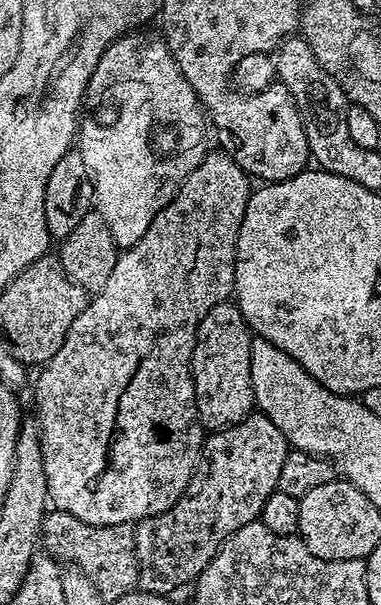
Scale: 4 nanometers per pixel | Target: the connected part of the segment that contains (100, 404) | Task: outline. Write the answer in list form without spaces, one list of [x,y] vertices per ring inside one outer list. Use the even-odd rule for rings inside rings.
[[[209,152],[201,160],[201,164],[197,164],[197,168],[193,168],[193,172],[189,172],[185,176],[185,180],[179,185],[179,191],[173,196],[173,200],[169,200],[169,204],[165,208],[161,208],[161,212],[157,212],[157,216],[153,216],[153,224],[149,224],[149,232],[145,232],[145,236],[141,236],[141,240],[137,240],[137,244],[126,247],[120,253],[117,264],[113,264],[113,272],[106,282],[105,288],[94,291],[93,297],[88,301],[85,312],[81,312],[77,316],[77,320],[73,320],[69,332],[65,332],[65,340],[61,344],[61,348],[57,348],[57,352],[45,365],[38,371],[39,379],[35,382],[35,411],[34,417],[39,424],[41,432],[41,452],[45,456],[45,480],[47,481],[47,497],[50,505],[57,510],[69,512],[69,516],[77,516],[77,520],[85,520],[85,524],[97,524],[98,526],[112,526],[113,524],[125,524],[130,522],[138,524],[144,518],[152,518],[161,512],[165,512],[169,508],[173,508],[173,504],[177,504],[177,500],[182,494],[187,493],[187,485],[195,471],[195,465],[199,463],[199,459],[203,452],[203,443],[205,441],[205,427],[199,420],[199,409],[197,408],[197,400],[195,399],[195,385],[193,384],[193,376],[191,375],[191,361],[193,360],[193,348],[195,347],[195,337],[197,336],[197,328],[201,324],[201,320],[205,320],[205,312],[209,312],[209,308],[217,308],[217,304],[228,301],[235,293],[235,249],[237,248],[237,236],[241,232],[241,220],[245,220],[245,208],[251,199],[253,189],[252,179],[248,174],[240,168],[238,164],[232,160],[227,153]]]

